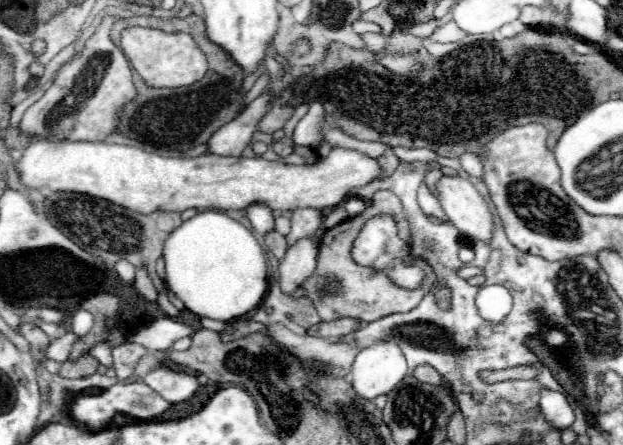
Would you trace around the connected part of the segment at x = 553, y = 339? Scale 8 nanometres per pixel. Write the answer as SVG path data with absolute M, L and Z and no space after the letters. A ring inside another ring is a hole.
M549 328L549 330L545 330L543 334L545 334L545 342L547 342L547 346L551 346L551 348L559 348L559 346L563 346L563 344L567 342L567 334L565 334L563 330Z

